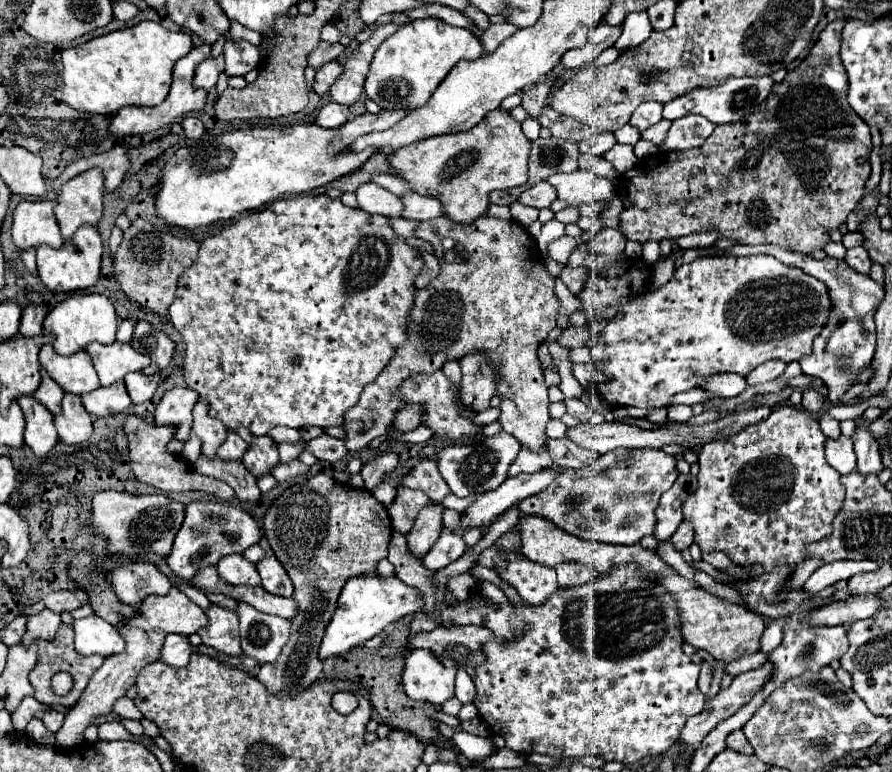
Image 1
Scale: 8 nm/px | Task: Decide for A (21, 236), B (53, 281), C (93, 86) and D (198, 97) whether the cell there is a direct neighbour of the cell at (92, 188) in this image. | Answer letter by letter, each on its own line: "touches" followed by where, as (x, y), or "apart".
A: touches (57, 221)
B: touches (77, 229)
C: apart
D: apart

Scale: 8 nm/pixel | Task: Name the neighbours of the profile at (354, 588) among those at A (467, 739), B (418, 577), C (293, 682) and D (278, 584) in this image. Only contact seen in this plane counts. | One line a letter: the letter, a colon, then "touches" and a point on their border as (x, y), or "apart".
A: apart
B: touches (414, 588)
C: touches (335, 609)
D: apart

